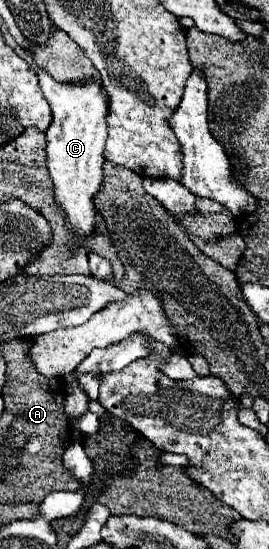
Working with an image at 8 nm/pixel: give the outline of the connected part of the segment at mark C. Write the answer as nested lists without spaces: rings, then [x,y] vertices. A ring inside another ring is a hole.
[[[39,68],[39,86],[45,94],[45,100],[51,106],[53,122],[47,128],[47,168],[51,174],[51,180],[55,184],[55,198],[57,204],[67,212],[67,224],[73,228],[81,238],[87,238],[93,232],[95,226],[95,204],[93,196],[97,194],[101,182],[103,182],[103,146],[107,140],[107,116],[109,116],[109,100],[103,84],[99,80],[79,80],[75,84],[61,84],[53,80],[45,70]]]

